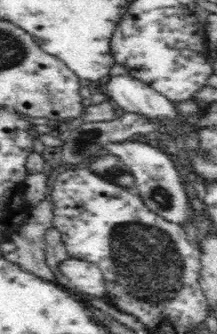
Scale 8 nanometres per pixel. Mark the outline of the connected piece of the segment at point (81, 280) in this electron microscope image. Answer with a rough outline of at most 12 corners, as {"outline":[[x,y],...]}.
{"outline":[[80,259],[62,261],[60,279],[80,291],[104,295],[102,271]]}

